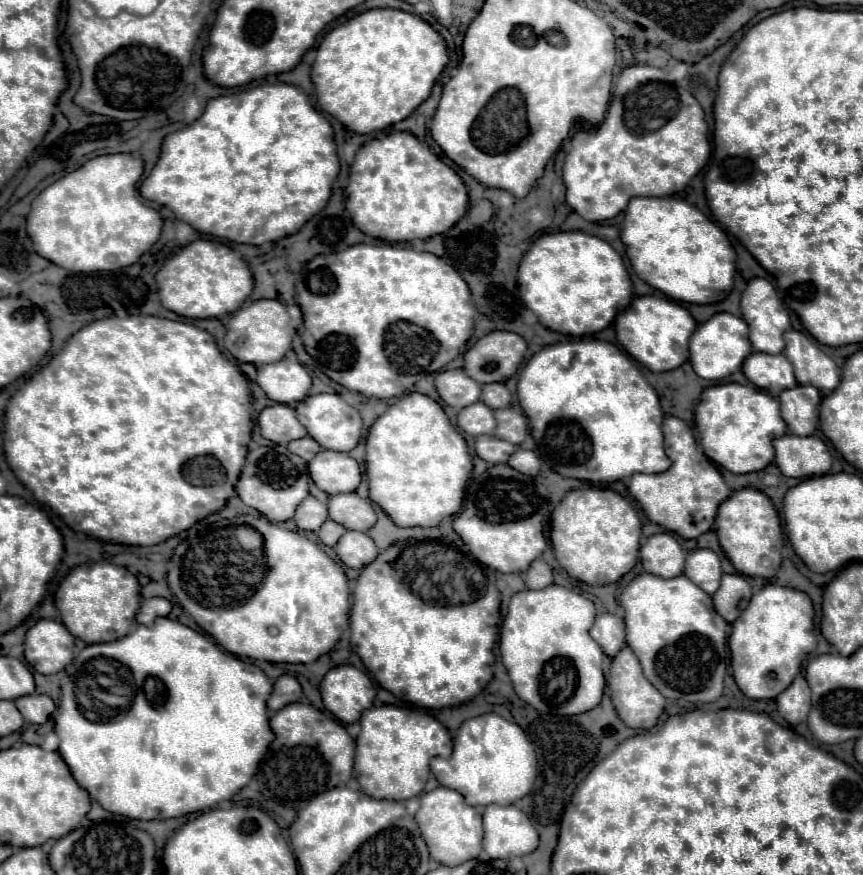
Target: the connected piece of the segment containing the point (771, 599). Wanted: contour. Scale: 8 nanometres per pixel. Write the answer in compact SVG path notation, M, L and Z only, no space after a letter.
M772 583L764 585L758 593L754 593L746 611L732 623L732 635L728 639L728 647L732 651L732 675L740 691L750 699L774 699L800 673L802 659L816 649L812 599L804 591L792 587L782 587Z

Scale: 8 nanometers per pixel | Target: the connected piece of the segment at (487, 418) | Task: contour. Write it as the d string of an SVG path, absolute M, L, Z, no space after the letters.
M476 401L468 407L464 407L458 413L458 427L470 435L492 435L496 429L496 419L494 419L494 411L490 407L486 407L482 401Z

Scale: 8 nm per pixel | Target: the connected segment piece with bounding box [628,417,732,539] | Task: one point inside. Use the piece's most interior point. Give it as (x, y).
(684, 499)

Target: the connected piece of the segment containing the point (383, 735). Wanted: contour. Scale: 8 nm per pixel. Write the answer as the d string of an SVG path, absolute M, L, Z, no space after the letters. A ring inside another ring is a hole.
M395 705L366 709L360 719L360 735L356 739L354 777L362 791L374 799L404 801L422 793L430 775L430 759L450 755L452 737L448 729L428 712ZM360 749L360 763L358 763Z

